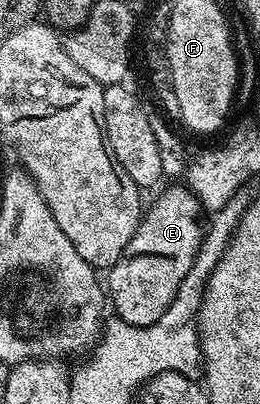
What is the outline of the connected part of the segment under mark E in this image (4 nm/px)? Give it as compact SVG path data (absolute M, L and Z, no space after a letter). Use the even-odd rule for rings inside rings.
M184 184L166 186L153 200L152 207L143 211L124 255L107 271L106 294L111 309L113 306L115 317L126 320L126 324L149 326L170 308L182 280L186 280L186 272L190 272L190 264L194 264L200 239L204 237L202 218L200 222L202 207L195 194Z

